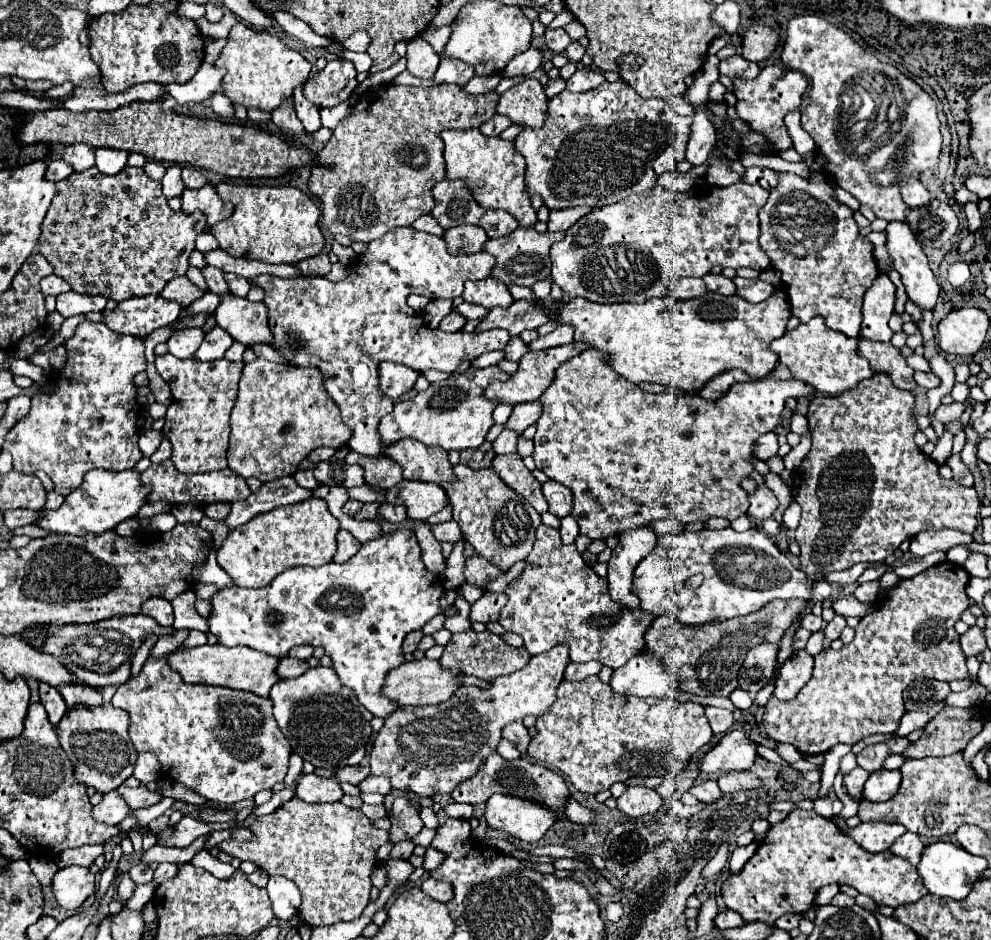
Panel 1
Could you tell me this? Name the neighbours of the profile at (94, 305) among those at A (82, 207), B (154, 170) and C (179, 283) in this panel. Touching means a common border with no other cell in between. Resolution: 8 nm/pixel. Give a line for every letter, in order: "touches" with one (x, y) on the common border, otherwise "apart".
A: touches (89, 294)
B: apart
C: apart

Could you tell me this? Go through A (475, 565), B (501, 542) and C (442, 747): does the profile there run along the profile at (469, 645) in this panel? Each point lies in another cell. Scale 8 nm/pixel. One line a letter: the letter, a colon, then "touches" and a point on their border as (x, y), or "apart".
A: apart
B: apart
C: touches (514, 671)

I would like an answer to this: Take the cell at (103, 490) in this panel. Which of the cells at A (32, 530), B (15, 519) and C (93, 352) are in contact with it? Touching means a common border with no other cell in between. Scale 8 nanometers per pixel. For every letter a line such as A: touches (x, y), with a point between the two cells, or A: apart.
A: touches (43, 528)
B: touches (40, 516)
C: touches (97, 468)

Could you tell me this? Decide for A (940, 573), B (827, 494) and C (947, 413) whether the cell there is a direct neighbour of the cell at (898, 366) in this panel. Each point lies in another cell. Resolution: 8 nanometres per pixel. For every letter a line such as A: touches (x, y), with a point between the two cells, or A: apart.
A: apart
B: touches (892, 381)
C: apart

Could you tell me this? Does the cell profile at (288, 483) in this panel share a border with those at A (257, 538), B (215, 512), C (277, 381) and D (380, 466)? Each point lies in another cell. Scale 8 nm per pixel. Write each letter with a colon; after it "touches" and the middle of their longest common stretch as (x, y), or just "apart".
A: touches (270, 510)
B: touches (228, 514)
C: touches (278, 477)
D: apart

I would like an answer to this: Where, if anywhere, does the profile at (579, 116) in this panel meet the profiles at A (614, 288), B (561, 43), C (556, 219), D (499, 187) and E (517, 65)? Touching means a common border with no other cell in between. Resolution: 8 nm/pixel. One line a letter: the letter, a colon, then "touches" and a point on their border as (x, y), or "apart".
A: touches (626, 197)
B: apart
C: touches (562, 208)
D: touches (525, 167)
E: apart

